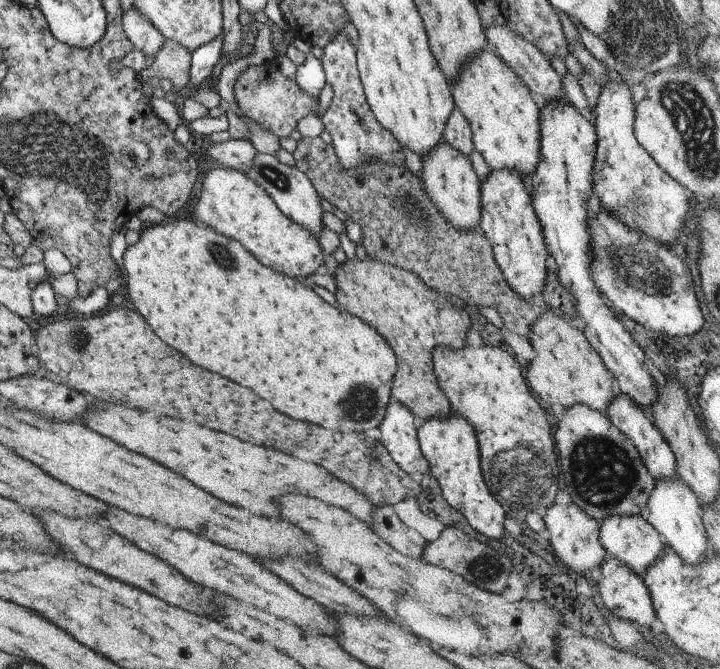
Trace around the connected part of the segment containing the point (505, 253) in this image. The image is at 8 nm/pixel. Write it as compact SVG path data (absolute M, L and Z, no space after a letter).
M515 169L489 170L485 180L480 182L480 219L477 228L491 245L494 261L506 283L527 301L543 290L547 273L543 261L548 252L530 194L525 191L522 179Z

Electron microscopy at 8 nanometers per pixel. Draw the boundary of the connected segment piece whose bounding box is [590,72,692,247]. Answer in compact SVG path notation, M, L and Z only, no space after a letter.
M609 72L607 79L601 86L596 105L593 108L593 126L596 132L596 153L590 172L592 190L600 199L603 209L607 209L629 229L639 231L648 239L658 240L660 243L672 246L673 241L679 242L680 228L687 217L687 204L691 194L675 180L668 178L666 172L648 155L648 152L635 140L633 134L634 107L631 103L630 86L619 78L617 74Z

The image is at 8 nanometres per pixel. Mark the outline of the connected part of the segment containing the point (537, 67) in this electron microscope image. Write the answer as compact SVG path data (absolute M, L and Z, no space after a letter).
M503 23L487 26L483 28L483 30L488 46L493 49L493 52L495 52L511 70L515 71L519 80L528 88L529 96L531 100L534 100L538 109L551 99L565 98L559 76L553 71L551 66L549 66L544 54L539 52L531 41L526 41L524 38L516 35Z

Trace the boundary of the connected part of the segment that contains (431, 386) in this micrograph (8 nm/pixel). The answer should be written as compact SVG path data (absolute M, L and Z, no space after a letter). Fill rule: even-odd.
M356 256L338 264L332 276L336 286L334 293L338 308L350 315L360 318L364 323L372 326L391 347L395 353L397 368L392 378L390 398L403 404L410 413L421 420L431 417L446 417L451 408L445 393L439 388L436 379L432 352L435 347L461 348L465 344L466 332L469 328L469 316L463 309L454 308L442 293L428 287L414 272L395 265L382 263L373 257L364 260Z

